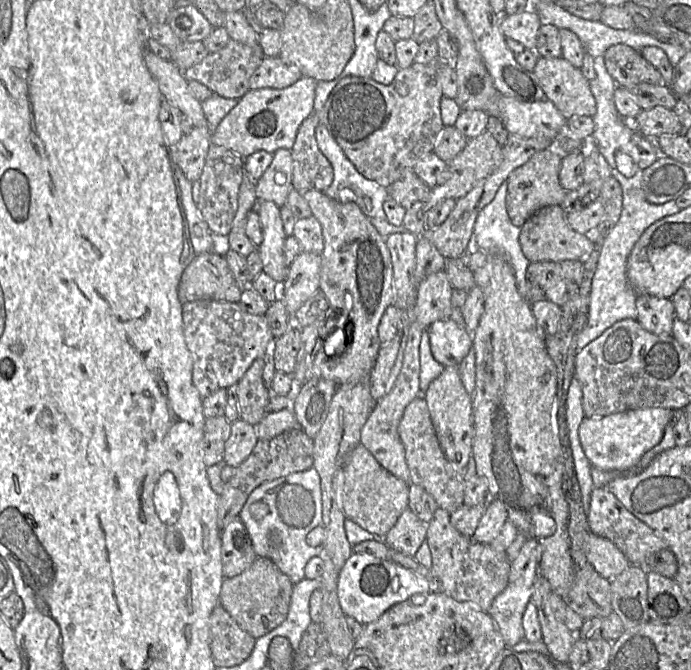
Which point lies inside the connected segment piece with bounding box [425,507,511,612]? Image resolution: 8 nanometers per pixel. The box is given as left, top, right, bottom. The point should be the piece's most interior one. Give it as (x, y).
(467, 570)

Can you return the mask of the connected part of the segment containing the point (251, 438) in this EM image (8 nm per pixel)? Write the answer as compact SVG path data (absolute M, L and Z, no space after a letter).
M241 418L231 423L231 434L225 443L224 463L237 468L249 457L258 440L256 426Z

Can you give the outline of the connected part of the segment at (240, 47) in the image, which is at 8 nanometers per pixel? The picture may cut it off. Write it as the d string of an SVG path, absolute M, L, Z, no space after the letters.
M230 39L223 49L209 53L201 62L184 70L183 75L187 81L198 81L221 97L240 99L250 90L250 78L264 57L259 44L247 45Z

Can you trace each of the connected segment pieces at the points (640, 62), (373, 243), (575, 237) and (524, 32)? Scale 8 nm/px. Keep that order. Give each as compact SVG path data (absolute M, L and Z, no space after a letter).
M612 45L604 53L603 59L617 87L633 87L640 83L662 84L660 72L630 46Z
M309 190L303 194L310 206L312 215L319 221L324 238L324 249L321 253L320 291L325 294L331 320L342 318L344 321L344 350L338 355L328 355L323 349L322 364L331 366L329 378L322 376L318 365L312 365L312 377L333 380L337 385L354 384L369 377L381 349L378 326L386 308L394 304L394 279L391 255L384 238L371 223L360 207L354 202L342 203L330 198L324 192Z
M560 205L539 209L521 227L519 242L525 257L531 262L542 261L583 261L594 250L592 235L574 231L566 222Z
M530 7L517 14L502 15L500 28L506 38L522 43L526 49L535 50L538 32L543 22L540 15Z

